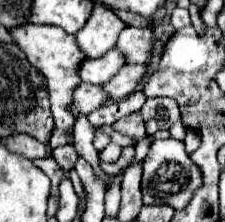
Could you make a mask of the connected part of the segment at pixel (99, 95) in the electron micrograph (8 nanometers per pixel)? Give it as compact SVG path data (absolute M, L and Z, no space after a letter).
M82 83L76 87L70 111L72 113L90 113L98 107L102 107L108 101L108 93L102 89L102 85L92 85L92 83Z

